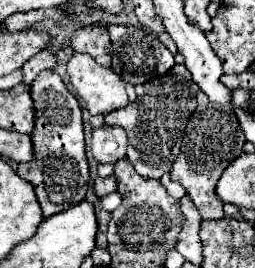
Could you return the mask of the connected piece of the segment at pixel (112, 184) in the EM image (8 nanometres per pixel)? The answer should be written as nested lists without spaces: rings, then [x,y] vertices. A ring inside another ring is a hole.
[[[110,175],[110,177],[106,177],[106,179],[96,179],[96,181],[94,181],[94,191],[96,191],[98,197],[104,197],[104,195],[116,191],[116,177]]]

